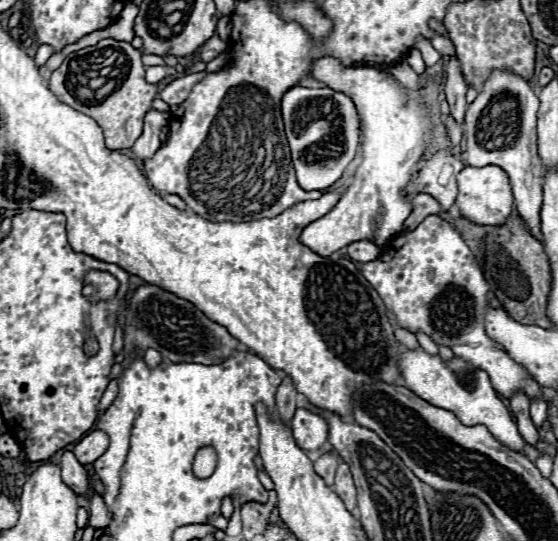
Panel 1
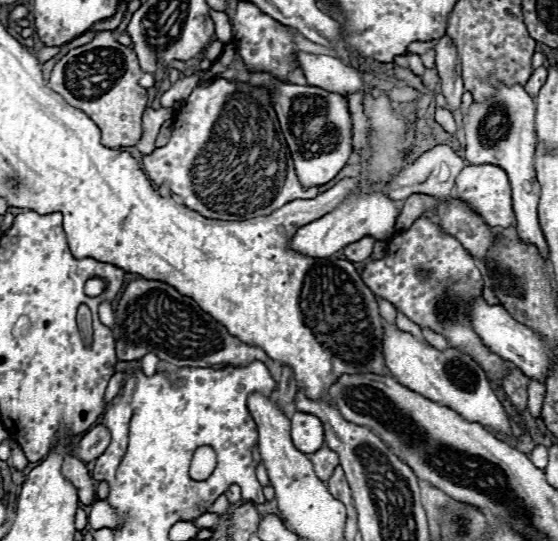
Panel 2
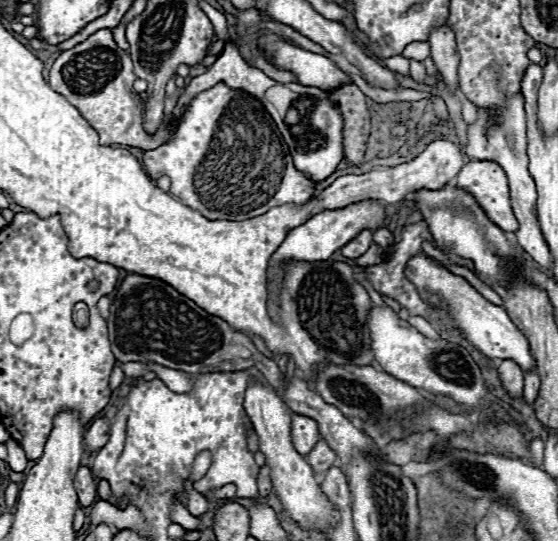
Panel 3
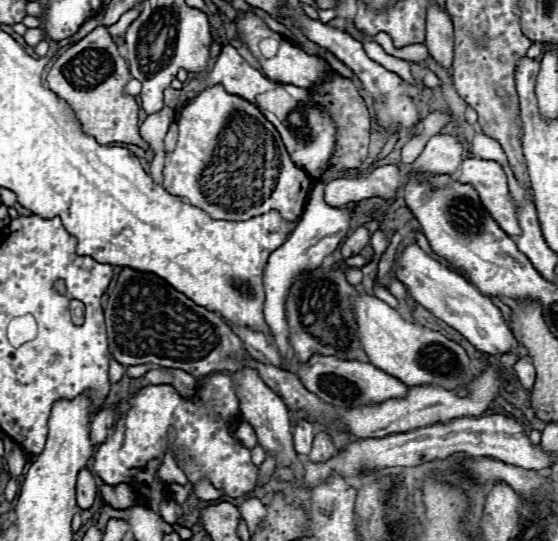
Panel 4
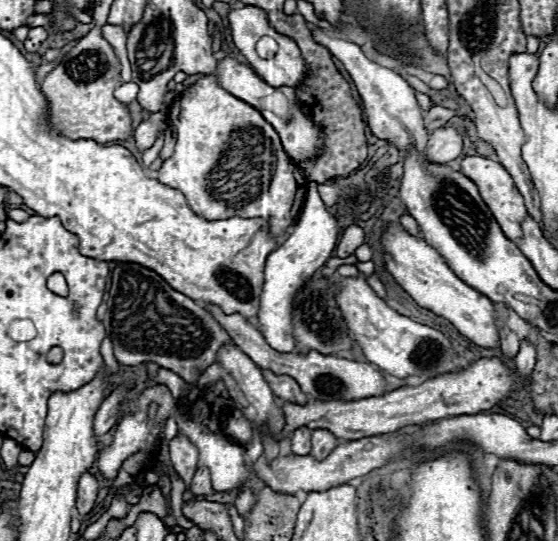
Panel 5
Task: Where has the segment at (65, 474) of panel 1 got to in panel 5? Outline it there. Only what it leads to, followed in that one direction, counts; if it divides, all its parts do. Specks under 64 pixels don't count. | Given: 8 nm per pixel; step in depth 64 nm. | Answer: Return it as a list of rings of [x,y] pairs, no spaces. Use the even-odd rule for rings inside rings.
[[[82,474],[80,482],[78,482],[78,500],[76,500],[76,508],[80,516],[86,516],[96,502],[98,496],[98,480],[92,474]]]

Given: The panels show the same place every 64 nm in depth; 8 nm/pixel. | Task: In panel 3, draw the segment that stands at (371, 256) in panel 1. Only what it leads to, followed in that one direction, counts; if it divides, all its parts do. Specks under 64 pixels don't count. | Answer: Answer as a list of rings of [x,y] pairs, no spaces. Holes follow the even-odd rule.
[[[362,230],[356,238],[352,238],[346,246],[342,246],[340,250],[342,250],[342,254],[346,256],[346,258],[358,258],[358,256],[362,256],[368,248],[372,246],[372,232],[370,230]]]

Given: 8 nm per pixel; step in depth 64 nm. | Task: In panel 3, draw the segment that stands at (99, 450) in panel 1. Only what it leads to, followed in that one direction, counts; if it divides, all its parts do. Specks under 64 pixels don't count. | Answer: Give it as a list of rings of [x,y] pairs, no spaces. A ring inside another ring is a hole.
[[[106,416],[92,420],[88,432],[86,432],[86,452],[98,452],[106,442],[108,442],[108,432],[110,432],[110,420]]]

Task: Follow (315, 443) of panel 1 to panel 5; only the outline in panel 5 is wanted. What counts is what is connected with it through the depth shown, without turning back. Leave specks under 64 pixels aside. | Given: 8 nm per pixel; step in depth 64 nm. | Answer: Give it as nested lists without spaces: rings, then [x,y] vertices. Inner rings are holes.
[[[302,426],[298,428],[294,434],[292,434],[292,454],[310,454],[310,436],[312,436],[312,430]]]

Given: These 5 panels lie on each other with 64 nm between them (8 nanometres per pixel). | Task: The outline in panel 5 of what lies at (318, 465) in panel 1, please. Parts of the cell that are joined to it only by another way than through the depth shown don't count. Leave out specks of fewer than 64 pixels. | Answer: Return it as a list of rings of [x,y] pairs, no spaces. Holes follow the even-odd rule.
[[[316,428],[312,432],[312,452],[310,456],[314,458],[326,458],[326,454],[330,454],[336,448],[336,436],[328,430]]]

